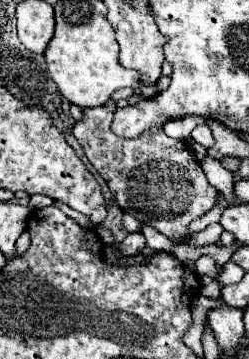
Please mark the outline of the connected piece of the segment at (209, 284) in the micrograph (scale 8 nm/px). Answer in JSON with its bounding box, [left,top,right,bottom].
[199,276,221,298]

